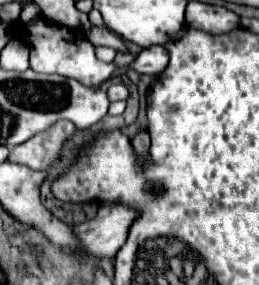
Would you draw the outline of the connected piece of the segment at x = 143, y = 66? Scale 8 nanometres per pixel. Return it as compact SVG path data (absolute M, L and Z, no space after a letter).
M150 46L150 48L144 48L134 64L132 64L132 70L140 72L140 74L147 74L150 76L156 76L168 66L168 50L166 46Z

